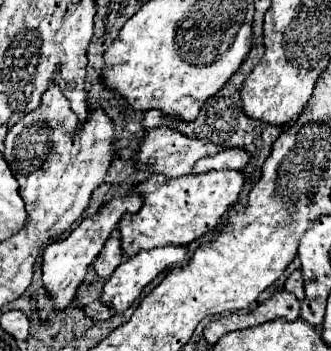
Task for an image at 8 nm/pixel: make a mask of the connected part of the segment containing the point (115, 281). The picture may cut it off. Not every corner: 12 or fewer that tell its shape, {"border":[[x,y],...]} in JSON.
{"border":[[187,247],[149,249],[121,263],[99,301],[125,313],[143,287],[185,261]]}

